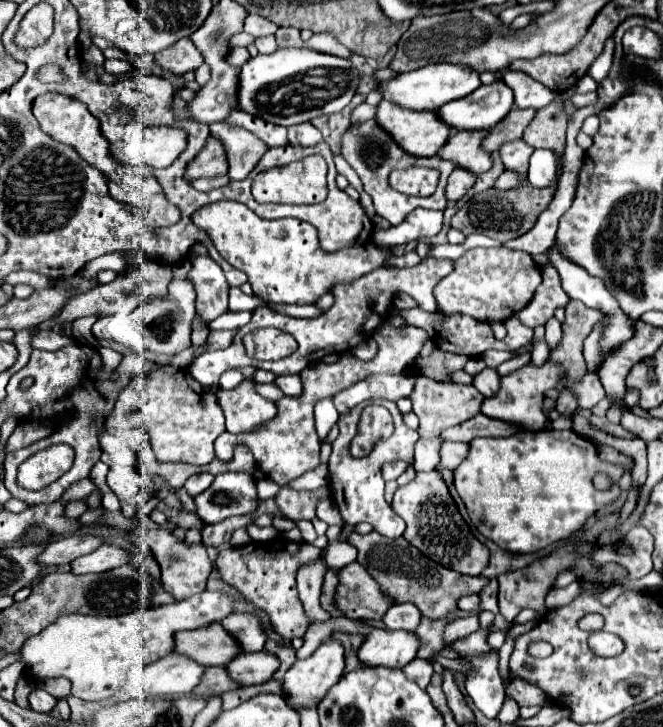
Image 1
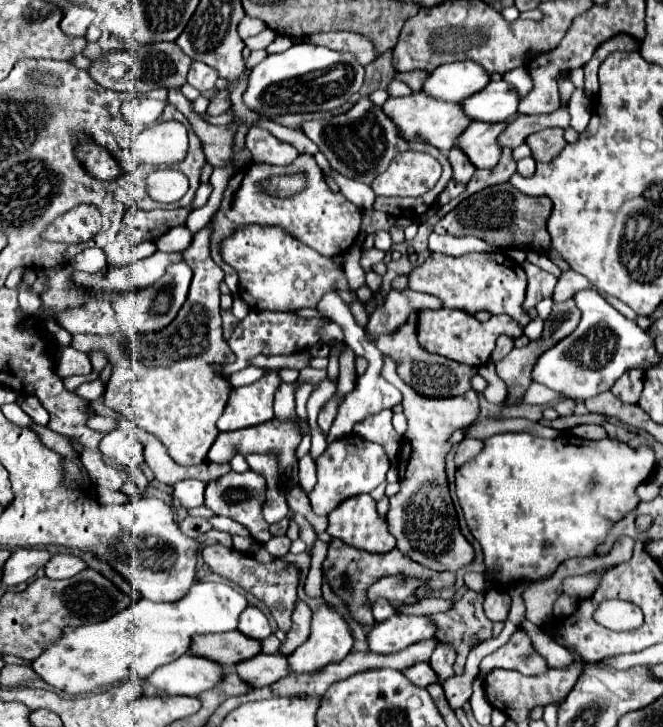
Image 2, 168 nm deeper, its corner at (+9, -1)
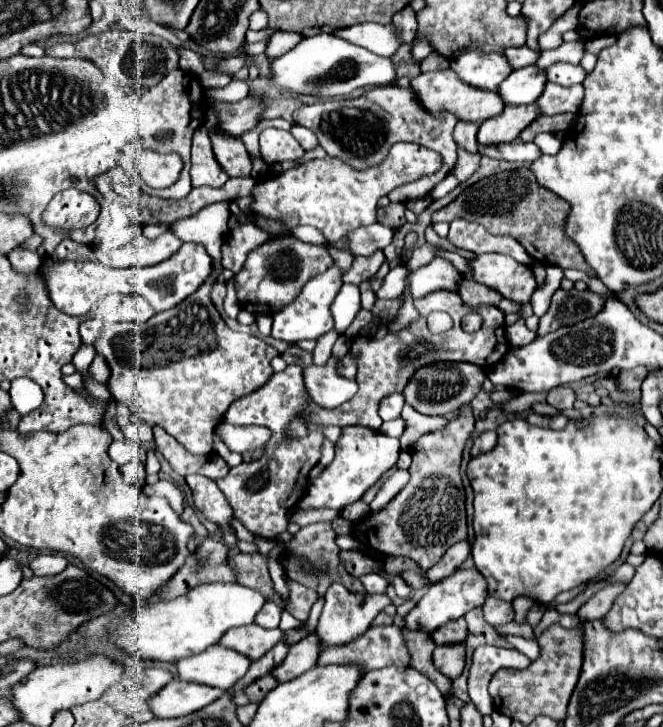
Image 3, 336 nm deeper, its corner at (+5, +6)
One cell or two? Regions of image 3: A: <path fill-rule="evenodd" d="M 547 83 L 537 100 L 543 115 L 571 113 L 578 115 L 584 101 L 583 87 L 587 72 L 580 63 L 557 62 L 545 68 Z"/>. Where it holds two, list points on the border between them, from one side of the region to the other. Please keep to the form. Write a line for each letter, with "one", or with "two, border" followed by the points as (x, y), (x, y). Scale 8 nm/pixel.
A: two, border (548, 84), (564, 86), (572, 84), (582, 85)

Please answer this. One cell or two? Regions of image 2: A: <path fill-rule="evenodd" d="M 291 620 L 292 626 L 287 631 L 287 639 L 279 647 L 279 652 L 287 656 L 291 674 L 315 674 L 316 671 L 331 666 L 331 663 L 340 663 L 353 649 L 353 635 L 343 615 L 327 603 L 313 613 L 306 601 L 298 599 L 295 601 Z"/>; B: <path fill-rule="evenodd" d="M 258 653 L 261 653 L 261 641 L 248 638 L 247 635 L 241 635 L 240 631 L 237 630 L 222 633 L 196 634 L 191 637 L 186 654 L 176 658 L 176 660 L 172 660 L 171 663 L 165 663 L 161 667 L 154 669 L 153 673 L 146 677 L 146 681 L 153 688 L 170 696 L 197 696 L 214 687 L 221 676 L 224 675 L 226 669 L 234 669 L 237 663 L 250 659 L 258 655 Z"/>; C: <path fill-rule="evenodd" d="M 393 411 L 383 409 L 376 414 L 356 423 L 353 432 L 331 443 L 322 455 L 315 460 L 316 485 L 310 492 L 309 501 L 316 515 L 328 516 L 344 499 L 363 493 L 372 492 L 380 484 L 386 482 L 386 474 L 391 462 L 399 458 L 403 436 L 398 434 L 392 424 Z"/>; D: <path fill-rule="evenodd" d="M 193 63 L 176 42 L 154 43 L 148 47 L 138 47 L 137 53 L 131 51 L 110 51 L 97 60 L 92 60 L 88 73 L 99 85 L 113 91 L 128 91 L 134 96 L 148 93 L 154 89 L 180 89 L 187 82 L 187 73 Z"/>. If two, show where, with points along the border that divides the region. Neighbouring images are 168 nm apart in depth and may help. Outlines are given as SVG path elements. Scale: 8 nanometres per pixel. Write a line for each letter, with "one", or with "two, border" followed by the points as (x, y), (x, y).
A: two, border (313, 613), (310, 622), (310, 634), (307, 639), (286, 655)
B: two, border (186, 652), (209, 658), (225, 669)
C: two, border (352, 433), (379, 444), (391, 461)
D: one

